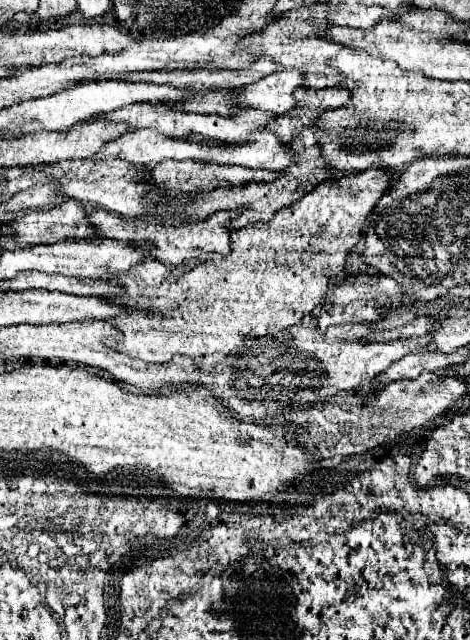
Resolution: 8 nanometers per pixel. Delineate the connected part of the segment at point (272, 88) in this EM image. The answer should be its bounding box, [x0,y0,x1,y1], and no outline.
[239,69,305,113]

